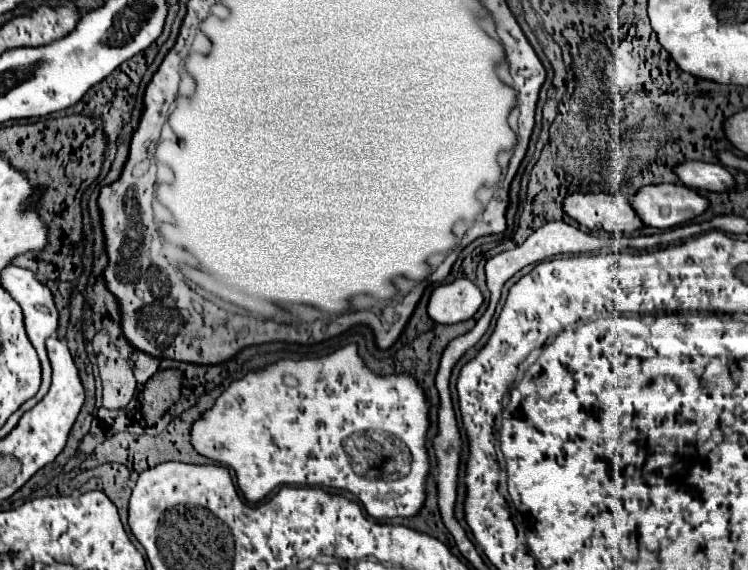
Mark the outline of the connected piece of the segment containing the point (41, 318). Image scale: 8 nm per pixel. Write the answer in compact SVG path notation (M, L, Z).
M9 266L5 272L1 272L1 284L3 284L3 288L7 288L7 290L13 294L13 298L21 304L29 340L33 342L33 346L35 346L35 350L37 350L37 354L39 354L43 374L49 374L51 362L49 362L49 358L47 358L45 340L51 338L51 336L57 336L57 328L59 328L59 312L57 312L57 306L55 306L55 300L53 300L53 292L37 278L37 274L33 274L31 270L19 268L19 266Z

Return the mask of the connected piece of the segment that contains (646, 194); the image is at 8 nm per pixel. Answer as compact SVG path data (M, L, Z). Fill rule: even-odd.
M651 184L629 198L641 220L659 230L685 224L709 208L709 200L679 184Z

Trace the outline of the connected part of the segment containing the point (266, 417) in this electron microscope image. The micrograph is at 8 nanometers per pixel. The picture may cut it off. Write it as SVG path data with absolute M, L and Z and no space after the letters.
M347 344L327 356L297 362L291 358L279 360L233 380L215 404L193 422L191 446L201 456L233 468L239 488L251 504L261 502L281 486L321 486L353 494L375 520L413 518L427 498L429 412L431 400L413 374L375 374L359 356L357 344Z

